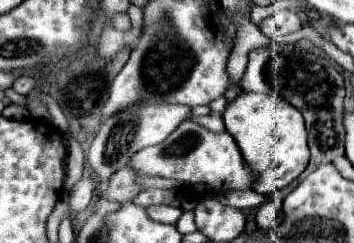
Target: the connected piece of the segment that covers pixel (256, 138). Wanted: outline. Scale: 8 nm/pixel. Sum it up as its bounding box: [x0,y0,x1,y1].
[223,92,309,196]

